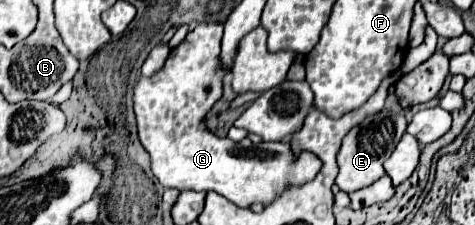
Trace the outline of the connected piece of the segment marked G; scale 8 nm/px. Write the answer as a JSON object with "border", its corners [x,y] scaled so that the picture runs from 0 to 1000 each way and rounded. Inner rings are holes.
{"border":[[[434,84],[429,102],[408,120],[408,138],[400,138],[371,218],[358,227],[337,316],[328,316],[320,342],[299,342],[286,369],[282,502],[286,502],[291,618],[316,689],[316,751],[341,831],[366,831],[375,849],[396,840],[455,849],[459,867],[476,876],[501,920],[526,920],[535,893],[564,911],[602,831],[661,796],[678,724],[657,680],[636,680],[627,707],[619,707],[611,680],[611,644],[594,627],[585,636],[552,627],[547,644],[531,644],[531,627],[493,636],[488,618],[455,609],[434,564],[434,502],[467,431],[467,351],[480,324],[480,307],[463,280],[463,173],[467,173],[467,111],[455,102],[451,84]]]}

